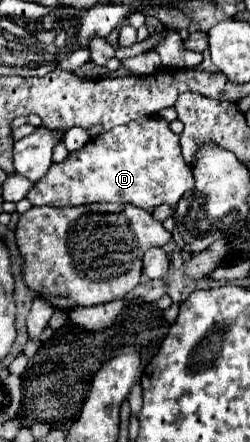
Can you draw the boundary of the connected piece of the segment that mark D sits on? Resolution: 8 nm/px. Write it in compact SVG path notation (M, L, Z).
M142 116L130 124L90 138L82 150L70 154L60 164L52 164L46 176L32 186L26 198L34 206L128 202L150 212L160 204L176 206L178 198L192 188L192 168L182 156L178 136L170 130L164 118Z

